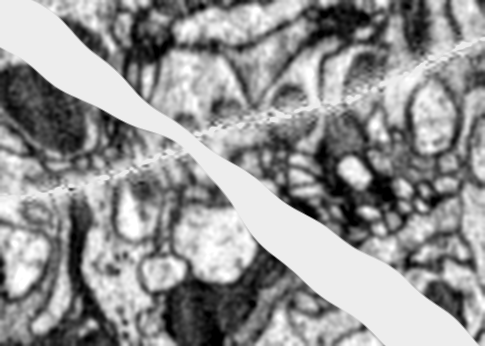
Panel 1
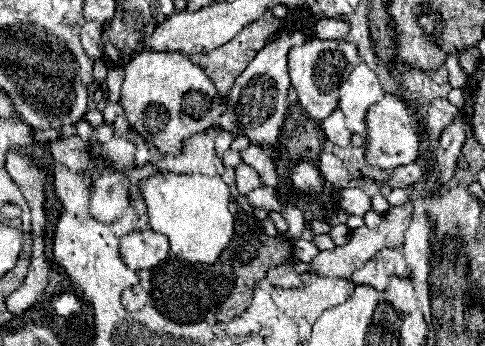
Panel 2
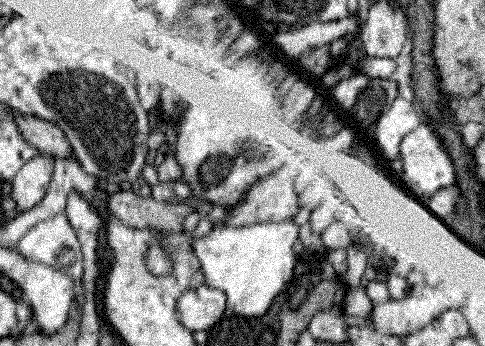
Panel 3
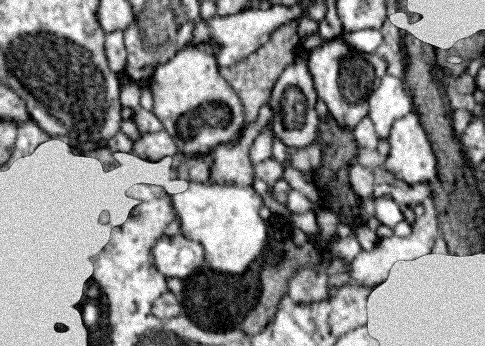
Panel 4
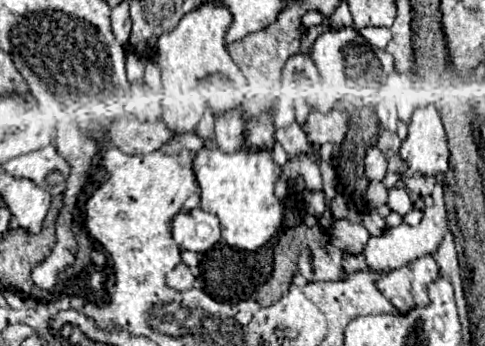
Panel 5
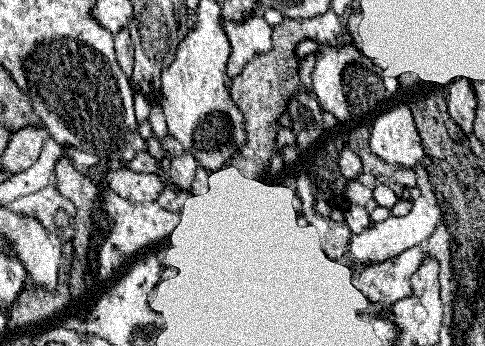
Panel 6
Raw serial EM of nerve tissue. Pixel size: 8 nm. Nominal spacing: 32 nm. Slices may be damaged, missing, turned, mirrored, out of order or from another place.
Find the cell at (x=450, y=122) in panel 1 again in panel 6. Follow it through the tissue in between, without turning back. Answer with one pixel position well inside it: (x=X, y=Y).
(x=395, y=138)

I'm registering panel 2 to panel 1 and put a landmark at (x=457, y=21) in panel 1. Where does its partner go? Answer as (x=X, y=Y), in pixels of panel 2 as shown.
(x=419, y=28)

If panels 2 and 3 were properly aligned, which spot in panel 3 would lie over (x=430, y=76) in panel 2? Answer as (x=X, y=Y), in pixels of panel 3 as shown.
(x=463, y=104)

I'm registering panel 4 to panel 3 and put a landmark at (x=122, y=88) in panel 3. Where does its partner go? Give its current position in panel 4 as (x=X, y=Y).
(x=89, y=53)

